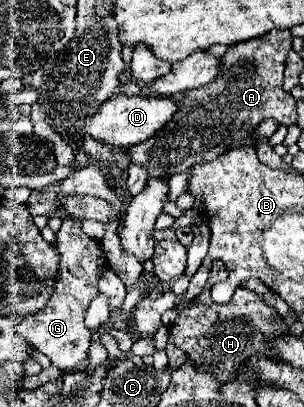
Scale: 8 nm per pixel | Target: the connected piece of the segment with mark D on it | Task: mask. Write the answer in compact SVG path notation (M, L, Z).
M115 94L101 106L101 110L89 122L85 122L85 126L79 134L83 134L83 136L89 134L95 140L103 140L103 142L123 146L123 148L135 146L135 144L151 138L155 132L159 132L159 128L163 124L167 124L167 120L171 120L171 116L175 116L175 108L177 108L177 104L167 96Z

